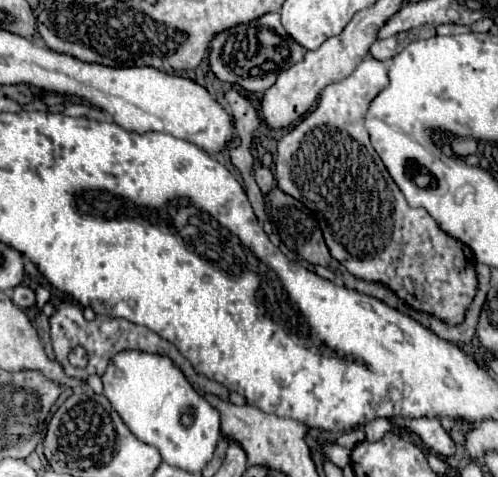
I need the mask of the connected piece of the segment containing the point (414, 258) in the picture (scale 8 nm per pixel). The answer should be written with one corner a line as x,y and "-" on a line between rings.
369,56
359,62
351,76
337,84
329,84
321,92
317,110
305,116
293,130
289,130
279,140
275,154
275,180
285,194
291,194
315,214
331,256
341,262
355,278
379,282
387,286
393,294
397,294
409,308
423,314
431,314
441,322
447,322
449,326
457,326
465,320
465,312
475,298
475,256
463,242
445,234
423,208
411,208
407,204
401,190
383,166
381,158
373,150
369,134
363,126
365,112
371,100
387,84
387,66

